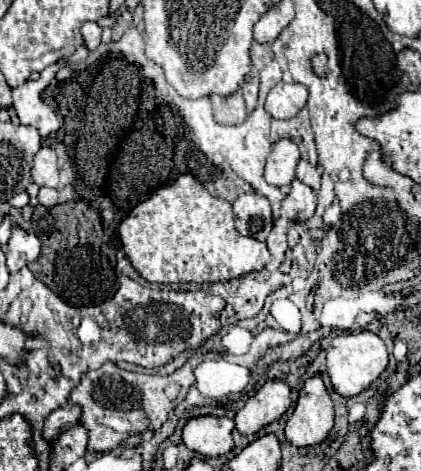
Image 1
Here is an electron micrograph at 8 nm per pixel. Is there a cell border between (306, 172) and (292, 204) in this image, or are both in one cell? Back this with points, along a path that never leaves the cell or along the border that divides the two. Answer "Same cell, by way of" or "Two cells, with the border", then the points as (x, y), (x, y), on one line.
Two cells, with the border (295, 179), (301, 180), (302, 182), (304, 182), (304, 184), (311, 186), (314, 190)

